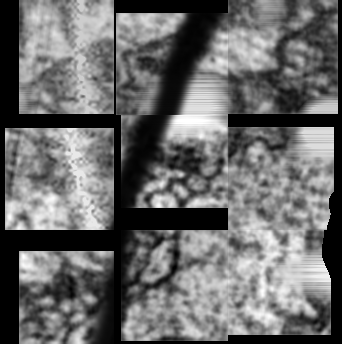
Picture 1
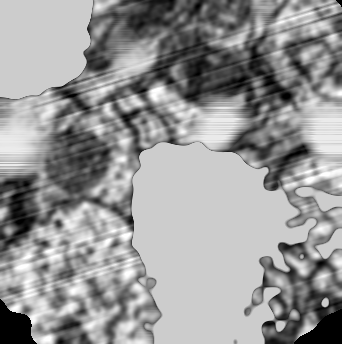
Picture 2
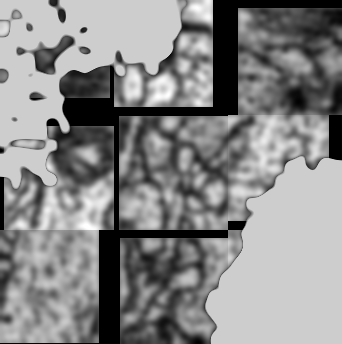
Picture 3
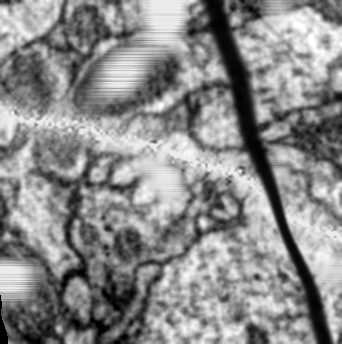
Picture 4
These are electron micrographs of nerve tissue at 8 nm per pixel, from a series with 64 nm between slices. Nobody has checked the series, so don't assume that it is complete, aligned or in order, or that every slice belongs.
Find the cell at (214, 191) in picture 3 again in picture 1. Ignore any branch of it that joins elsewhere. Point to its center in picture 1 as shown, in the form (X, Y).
(196, 183)

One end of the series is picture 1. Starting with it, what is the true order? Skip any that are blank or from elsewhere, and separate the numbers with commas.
1, 2, 4, 3

